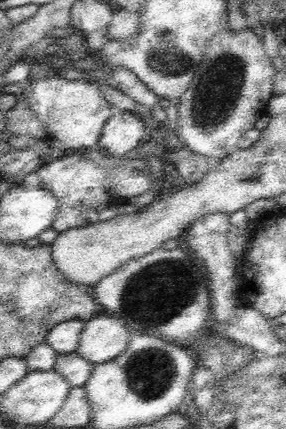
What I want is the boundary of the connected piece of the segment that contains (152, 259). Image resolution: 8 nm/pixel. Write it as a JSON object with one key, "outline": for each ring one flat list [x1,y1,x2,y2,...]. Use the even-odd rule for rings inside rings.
{"outline":[[184,244,175,249,159,247,143,257,123,262,93,288,95,302,99,305,100,311,101,307,105,307,109,315,123,319,130,330,137,329,152,336,161,333,165,335,165,339,169,337,169,341,186,344,187,340,204,330,205,323,211,321,212,297,208,287,209,276,203,260,195,255,188,255,185,251]]}

